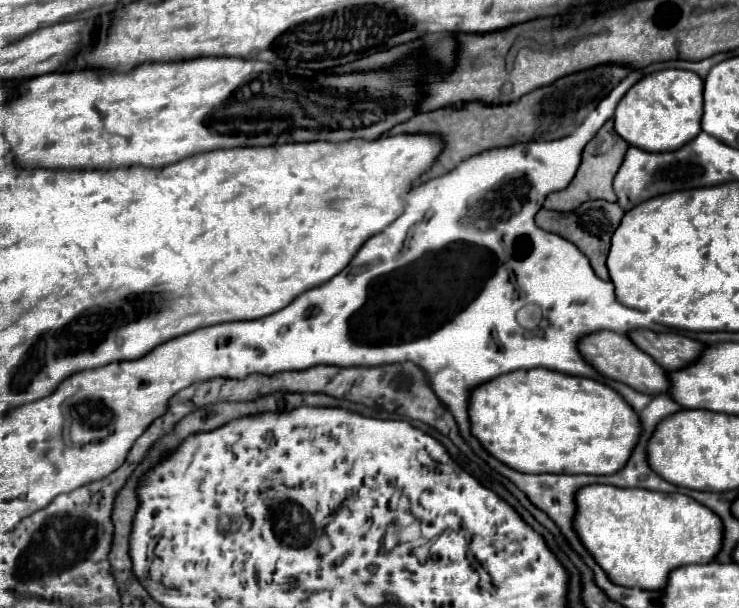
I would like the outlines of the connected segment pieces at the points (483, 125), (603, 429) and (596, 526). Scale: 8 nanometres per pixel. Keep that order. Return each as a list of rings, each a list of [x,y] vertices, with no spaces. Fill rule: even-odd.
[[[600,65],[588,71],[562,77],[556,83],[548,87],[540,87],[508,105],[486,107],[482,103],[466,103],[460,109],[446,107],[446,109],[430,111],[430,113],[418,113],[412,119],[392,127],[392,131],[386,131],[382,137],[402,135],[402,133],[410,133],[410,135],[426,133],[426,135],[438,135],[444,141],[442,155],[436,159],[436,163],[426,173],[422,173],[416,179],[414,183],[416,187],[416,185],[422,185],[424,181],[430,181],[434,177],[440,177],[452,171],[458,163],[482,151],[496,149],[496,147],[508,147],[516,143],[528,143],[528,141],[552,141],[552,139],[570,135],[584,121],[584,117],[604,99],[604,95],[608,95],[628,73],[630,73],[628,67]]]
[[[528,369],[528,371],[512,371],[508,375],[502,375],[500,379],[492,379],[492,383],[482,383],[476,391],[472,391],[472,403],[468,403],[468,415],[472,419],[472,435],[480,441],[480,445],[500,463],[508,465],[510,469],[516,469],[520,473],[588,473],[588,475],[612,475],[624,467],[628,461],[632,447],[638,441],[640,435],[640,421],[634,409],[608,385],[598,383],[588,377],[572,377],[550,369]]]
[[[590,485],[590,487],[580,487],[580,491],[576,493],[576,533],[582,541],[582,545],[590,551],[590,555],[596,559],[596,563],[606,571],[606,575],[610,577],[612,583],[616,585],[622,585],[622,587],[638,587],[638,589],[644,589],[644,591],[660,591],[666,587],[666,579],[668,579],[668,573],[676,567],[682,567],[682,565],[692,565],[692,563],[708,563],[708,561],[714,561],[714,555],[720,551],[720,539],[722,539],[722,523],[720,523],[720,517],[716,517],[712,511],[708,511],[708,507],[700,505],[698,501],[682,495],[682,493],[654,493],[654,491],[648,491],[648,489],[640,489],[640,487],[628,487],[628,489],[622,489],[622,487],[614,487],[614,485]]]

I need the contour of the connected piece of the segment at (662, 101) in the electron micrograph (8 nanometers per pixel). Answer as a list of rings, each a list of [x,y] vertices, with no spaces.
[[[664,69],[646,75],[620,99],[614,117],[616,133],[644,151],[664,153],[684,147],[702,131],[702,89],[704,81],[692,71]]]

